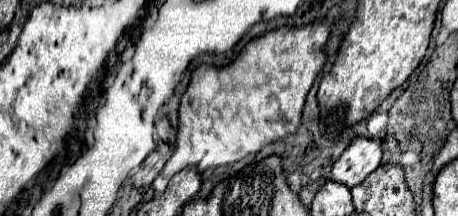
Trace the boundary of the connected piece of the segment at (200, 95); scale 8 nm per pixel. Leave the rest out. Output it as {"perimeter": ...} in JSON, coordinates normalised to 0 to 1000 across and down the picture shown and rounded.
{"perimeter":[[[716,88],[659,116],[659,125],[616,125],[550,181],[533,218],[524,264],[485,319],[437,301],[424,329],[406,431],[397,440],[393,523],[389,523],[393,579],[384,616],[384,690],[380,690],[380,718],[358,764],[354,801],[332,847],[336,894],[354,903],[362,884],[367,838],[406,773],[424,773],[432,782],[432,801],[445,801],[450,782],[463,782],[463,773],[502,764],[533,736],[537,718],[563,708],[576,671],[594,653],[607,653],[607,644],[620,644],[624,625],[646,616],[668,440],[712,282],[703,227],[721,162],[721,125],[725,125],[725,97]]]}

